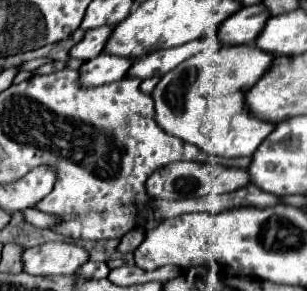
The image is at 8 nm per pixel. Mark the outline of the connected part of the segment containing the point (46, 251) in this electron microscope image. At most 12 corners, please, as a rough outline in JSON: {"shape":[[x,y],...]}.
{"shape":[[73,243],[25,249],[29,275],[73,275],[87,251]]}

